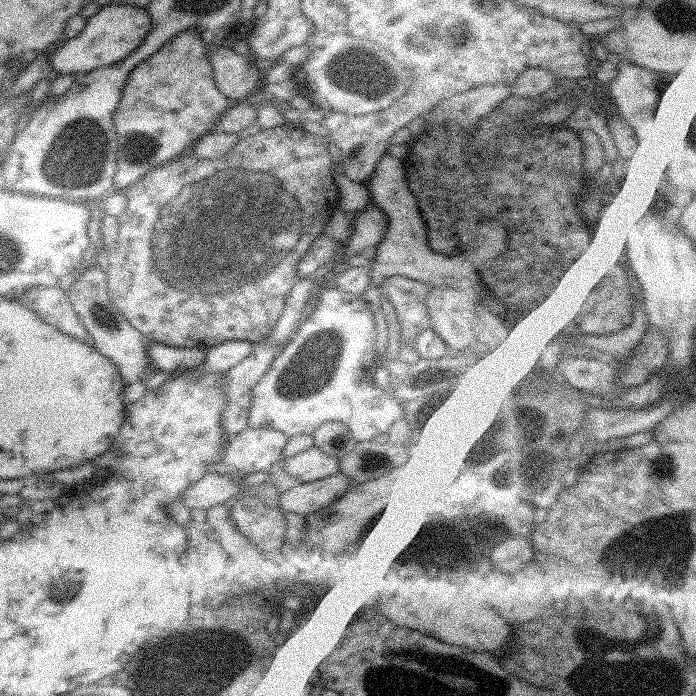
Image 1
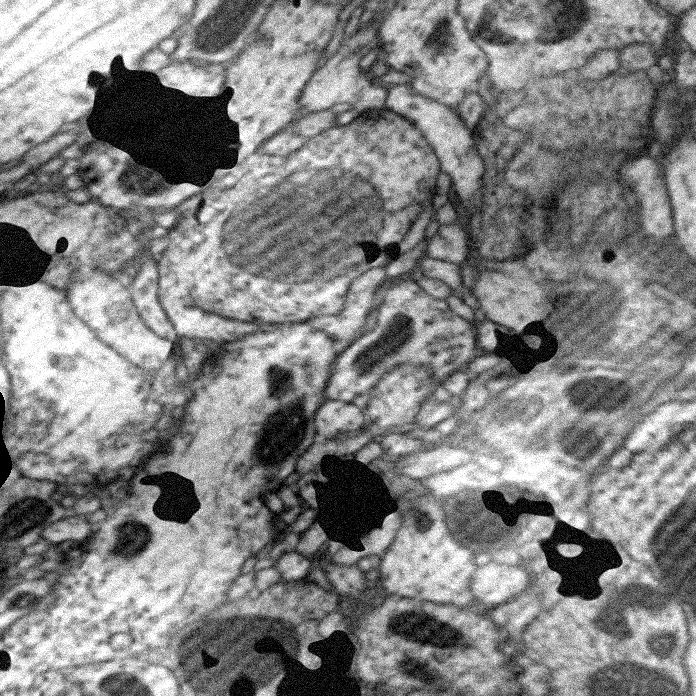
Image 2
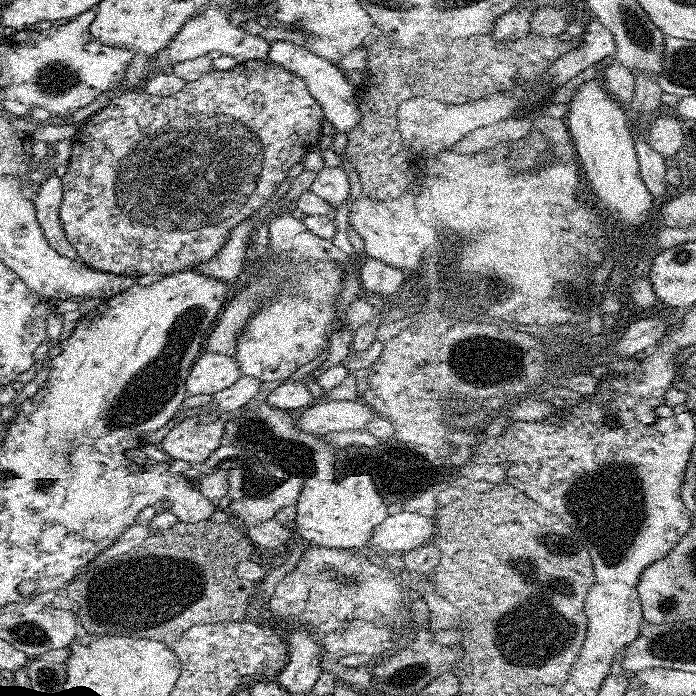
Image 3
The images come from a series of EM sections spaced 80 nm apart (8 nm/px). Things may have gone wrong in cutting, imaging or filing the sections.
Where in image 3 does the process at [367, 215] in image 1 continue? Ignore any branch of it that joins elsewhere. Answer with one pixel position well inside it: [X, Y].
[331, 185]

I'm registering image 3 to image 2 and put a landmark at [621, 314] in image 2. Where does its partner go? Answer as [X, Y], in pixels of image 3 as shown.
[516, 264]

